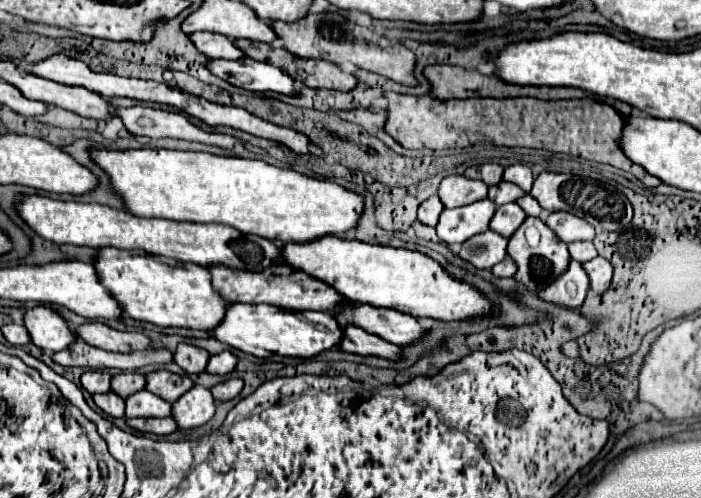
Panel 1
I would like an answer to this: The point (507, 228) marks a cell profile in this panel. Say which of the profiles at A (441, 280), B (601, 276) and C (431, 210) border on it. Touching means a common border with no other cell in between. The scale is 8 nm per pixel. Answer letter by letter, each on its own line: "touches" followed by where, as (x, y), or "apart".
A: apart
B: apart
C: apart

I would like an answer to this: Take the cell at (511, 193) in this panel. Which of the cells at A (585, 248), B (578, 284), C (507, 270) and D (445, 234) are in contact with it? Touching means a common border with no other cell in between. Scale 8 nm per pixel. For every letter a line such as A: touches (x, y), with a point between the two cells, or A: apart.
A: apart
B: apart
C: apart
D: touches (493, 202)

